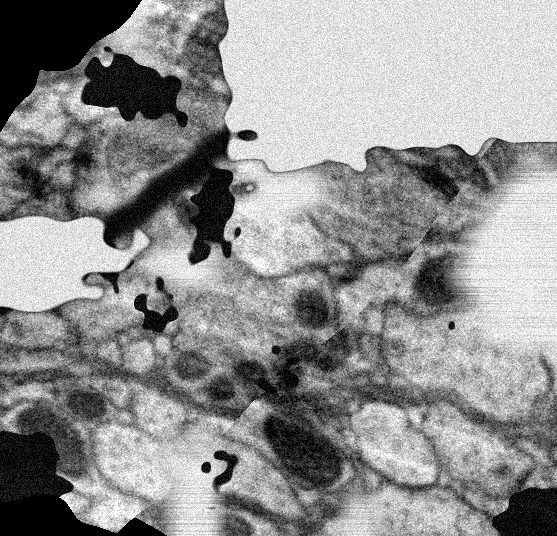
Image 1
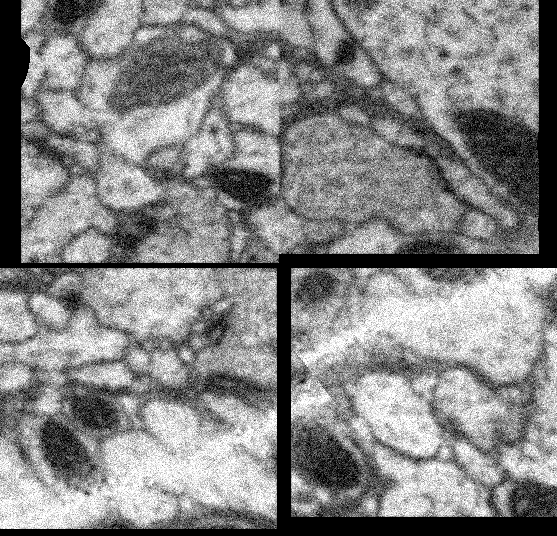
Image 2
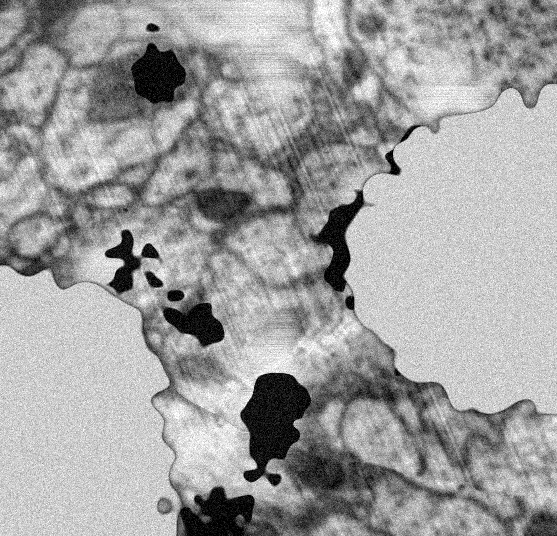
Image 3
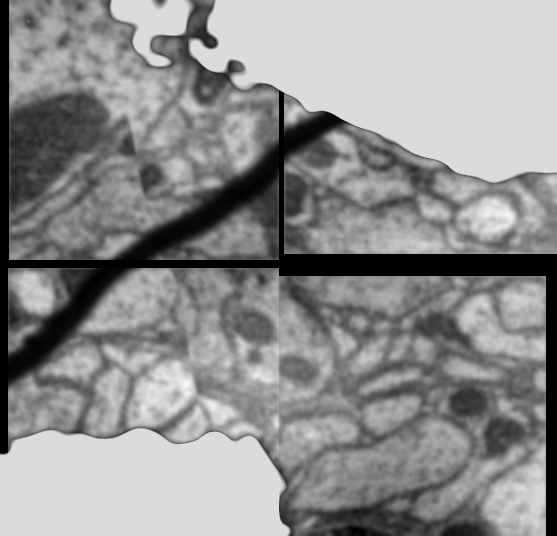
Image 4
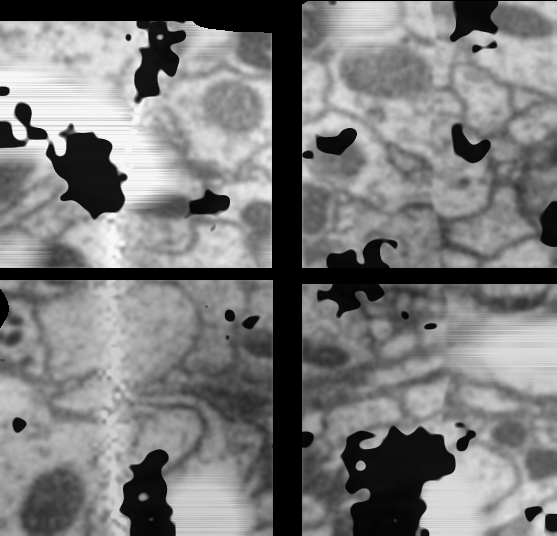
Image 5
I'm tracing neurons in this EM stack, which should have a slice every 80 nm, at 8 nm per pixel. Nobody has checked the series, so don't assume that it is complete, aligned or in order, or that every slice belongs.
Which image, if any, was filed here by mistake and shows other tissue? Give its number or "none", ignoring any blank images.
none

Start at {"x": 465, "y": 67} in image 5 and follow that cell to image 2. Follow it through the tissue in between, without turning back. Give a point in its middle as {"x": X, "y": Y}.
{"x": 75, "y": 113}

